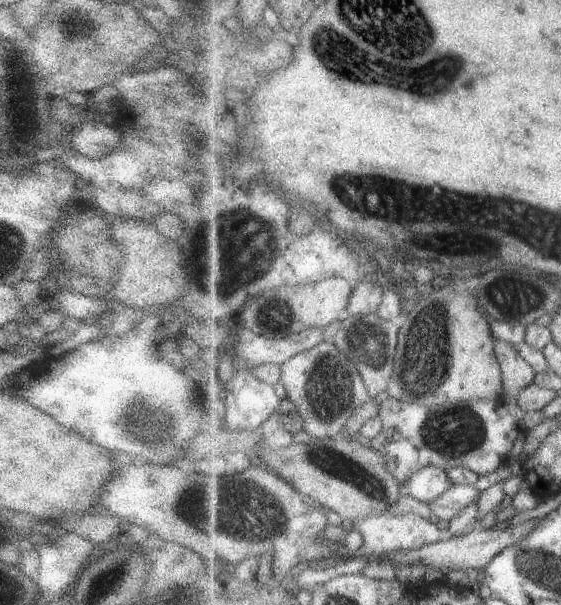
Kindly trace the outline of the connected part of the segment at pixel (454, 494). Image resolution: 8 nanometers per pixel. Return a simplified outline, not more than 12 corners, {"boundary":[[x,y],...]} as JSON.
{"boundary":[[452,485],[429,503],[450,521],[477,503],[475,485]]}

